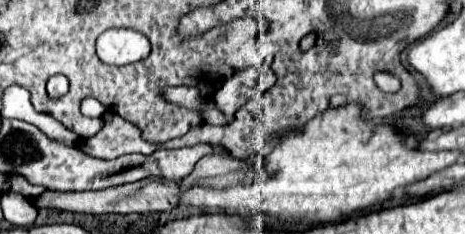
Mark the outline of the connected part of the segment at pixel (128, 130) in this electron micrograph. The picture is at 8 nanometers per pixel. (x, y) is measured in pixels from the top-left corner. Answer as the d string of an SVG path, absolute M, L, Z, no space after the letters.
M105 112L103 122L103 128L95 136L85 138L83 144L79 144L81 150L93 158L113 160L121 154L150 155L161 148L161 144L143 142L140 130L130 122L121 120L115 112Z

